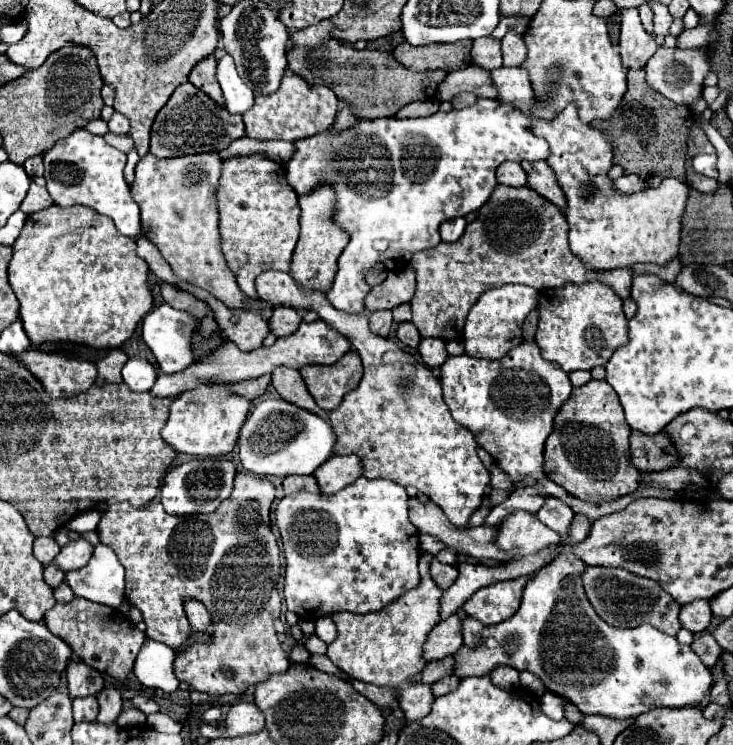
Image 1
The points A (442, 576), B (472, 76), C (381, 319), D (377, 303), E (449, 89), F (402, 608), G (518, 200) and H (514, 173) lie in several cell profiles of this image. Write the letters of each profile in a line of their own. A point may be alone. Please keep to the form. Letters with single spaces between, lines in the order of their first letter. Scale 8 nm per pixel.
A
B E
C
D
F
G
H

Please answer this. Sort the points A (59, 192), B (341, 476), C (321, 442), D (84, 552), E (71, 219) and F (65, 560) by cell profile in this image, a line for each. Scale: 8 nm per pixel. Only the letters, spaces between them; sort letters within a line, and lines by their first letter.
A
B
C
D F
E

